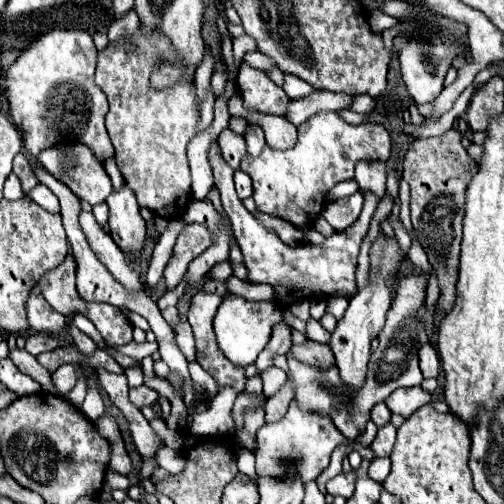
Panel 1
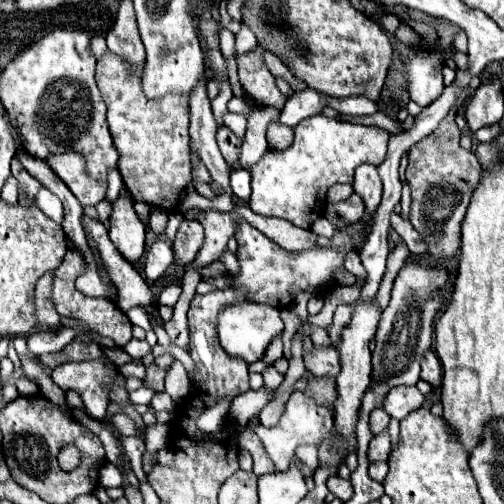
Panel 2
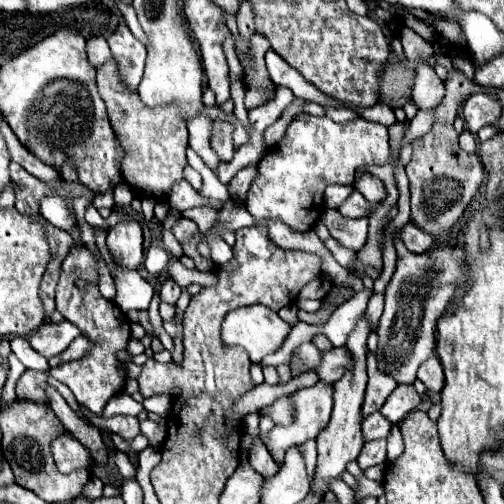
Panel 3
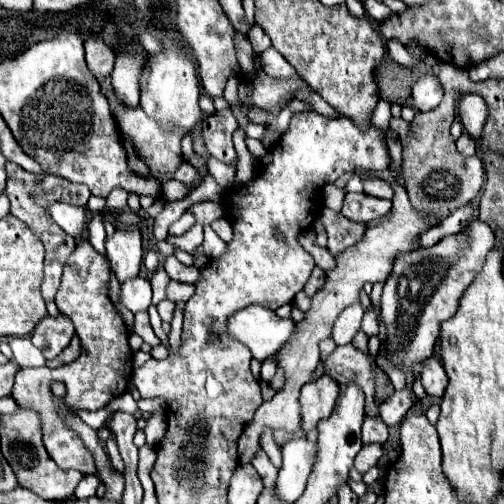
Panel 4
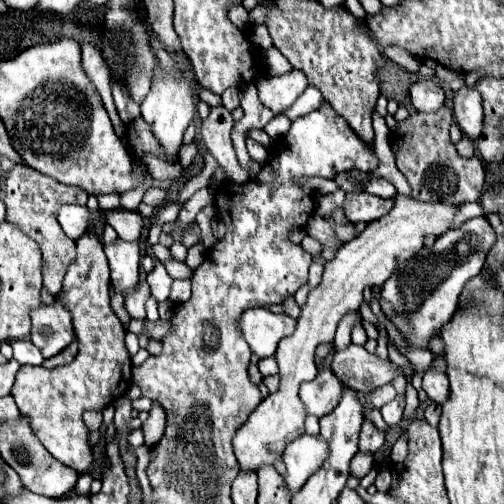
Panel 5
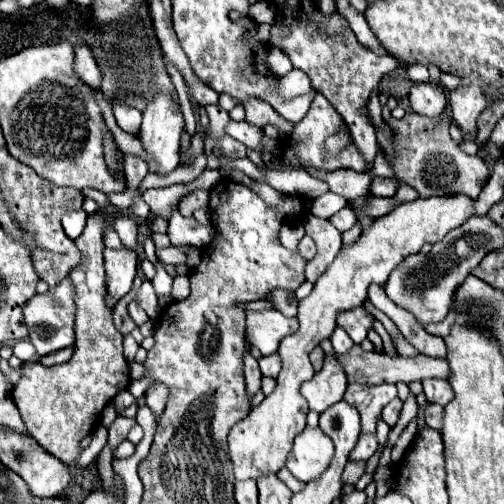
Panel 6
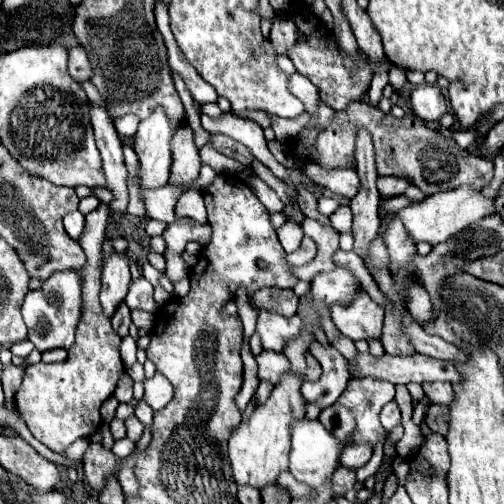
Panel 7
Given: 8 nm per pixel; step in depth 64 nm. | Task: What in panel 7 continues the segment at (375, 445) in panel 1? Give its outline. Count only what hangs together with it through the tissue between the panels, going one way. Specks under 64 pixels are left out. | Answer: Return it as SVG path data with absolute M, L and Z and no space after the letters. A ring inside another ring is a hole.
M340 466L340 468L332 474L332 496L334 496L334 498L344 496L354 484L356 484L356 472Z

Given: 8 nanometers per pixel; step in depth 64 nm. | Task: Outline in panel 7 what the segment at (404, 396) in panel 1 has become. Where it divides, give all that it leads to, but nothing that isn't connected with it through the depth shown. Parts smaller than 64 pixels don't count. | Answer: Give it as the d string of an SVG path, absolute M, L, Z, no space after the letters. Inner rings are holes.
M394 400L388 402L388 404L382 408L382 412L380 412L380 422L382 422L382 426L384 426L386 432L392 432L392 430L400 424L400 408L398 408L398 404L396 404Z

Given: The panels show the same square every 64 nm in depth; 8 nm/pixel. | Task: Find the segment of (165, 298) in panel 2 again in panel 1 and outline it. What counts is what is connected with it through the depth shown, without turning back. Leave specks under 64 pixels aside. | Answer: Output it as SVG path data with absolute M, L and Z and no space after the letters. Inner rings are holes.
M182 280L182 284L176 286L174 290L166 290L166 294L158 300L158 308L164 310L166 306L176 306L176 304L178 304L178 298L184 294L184 290L186 290L186 282L184 282L184 280Z

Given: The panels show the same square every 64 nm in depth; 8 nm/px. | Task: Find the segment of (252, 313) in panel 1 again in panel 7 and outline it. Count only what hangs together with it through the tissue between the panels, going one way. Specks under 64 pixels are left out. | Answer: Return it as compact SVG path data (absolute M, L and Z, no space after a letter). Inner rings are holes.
M266 310L258 312L258 324L256 324L256 332L262 338L262 348L264 350L274 350L274 352L282 352L286 342L290 338L298 338L304 330L304 322L298 314L284 318L280 314L272 314Z

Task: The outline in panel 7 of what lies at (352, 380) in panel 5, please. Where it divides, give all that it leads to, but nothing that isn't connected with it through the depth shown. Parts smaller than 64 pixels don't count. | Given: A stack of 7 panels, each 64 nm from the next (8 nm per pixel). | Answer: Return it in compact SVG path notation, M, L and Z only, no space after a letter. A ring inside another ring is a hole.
M368 352L358 354L356 364L350 364L350 374L356 378L382 378L392 384L408 384L408 382L450 382L456 384L462 380L458 368L452 362L444 362L438 358L430 358L424 354L416 356L382 356L374 358Z

